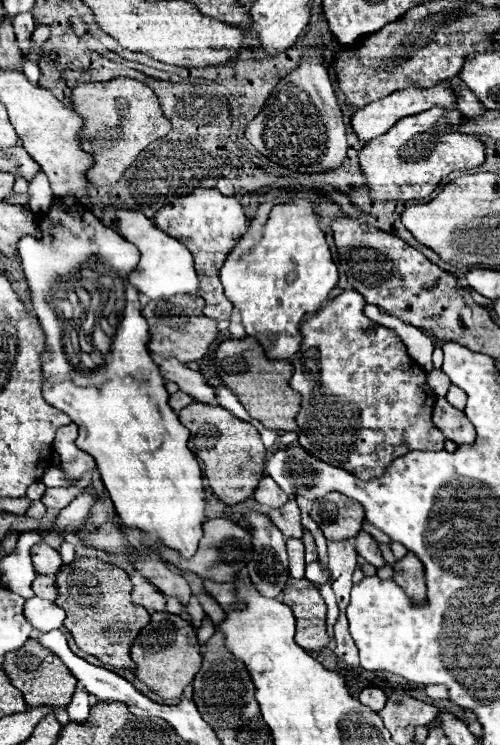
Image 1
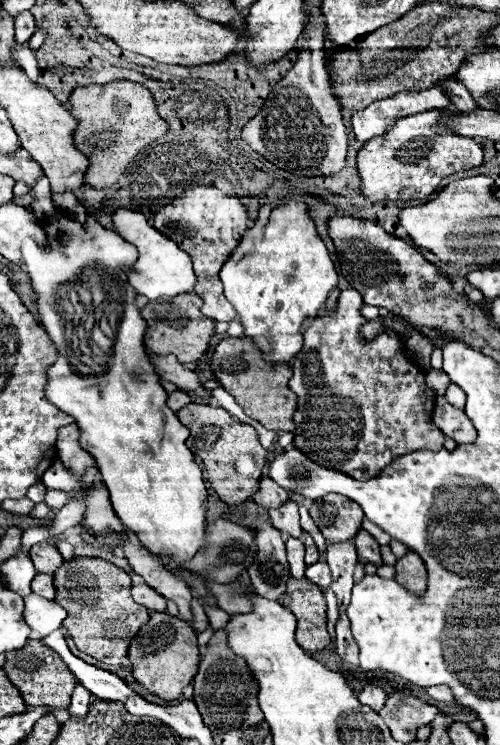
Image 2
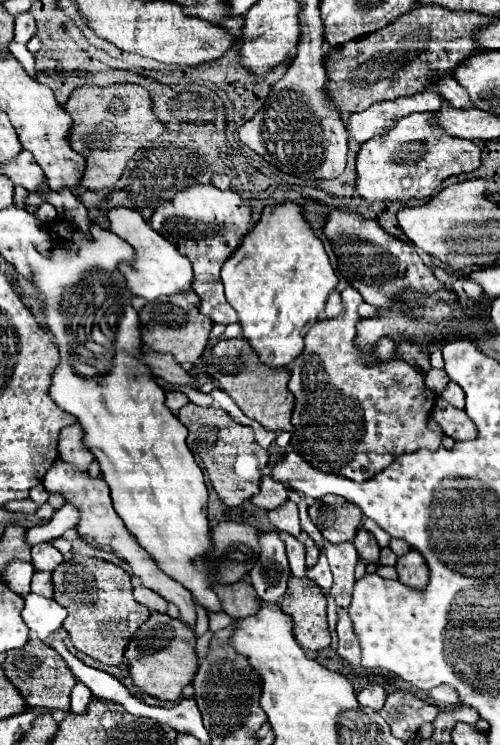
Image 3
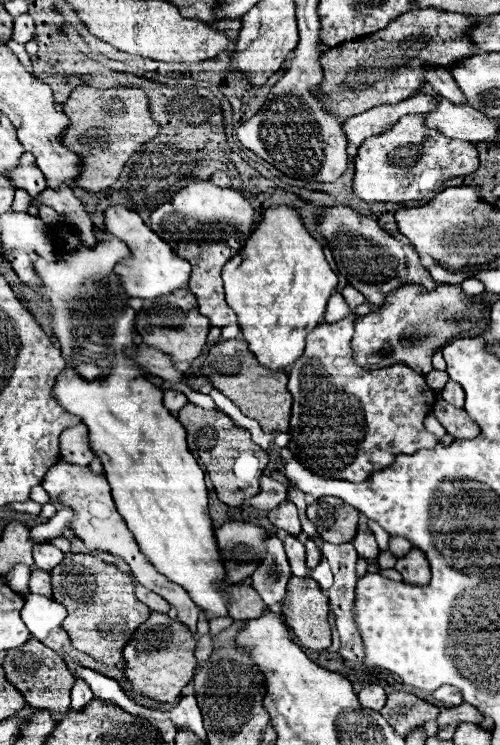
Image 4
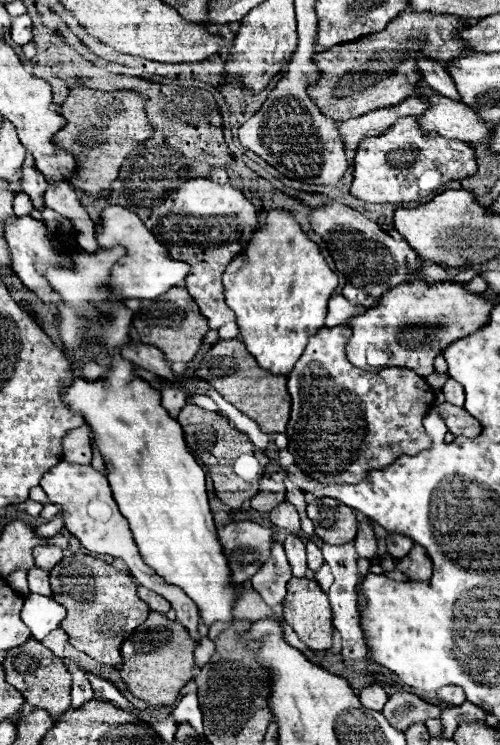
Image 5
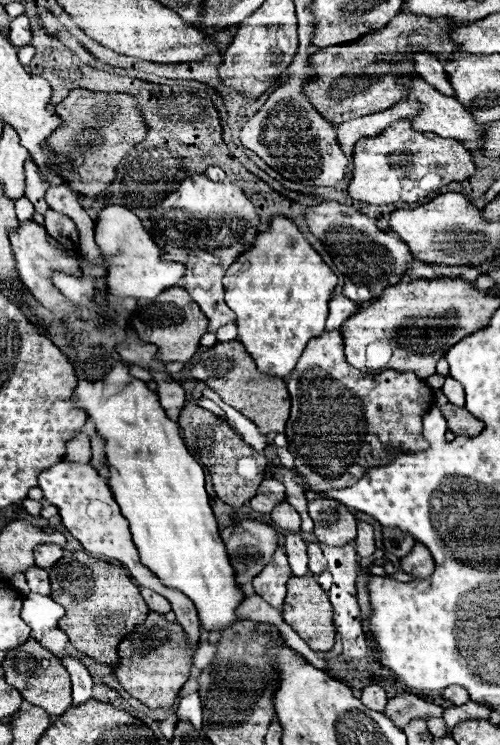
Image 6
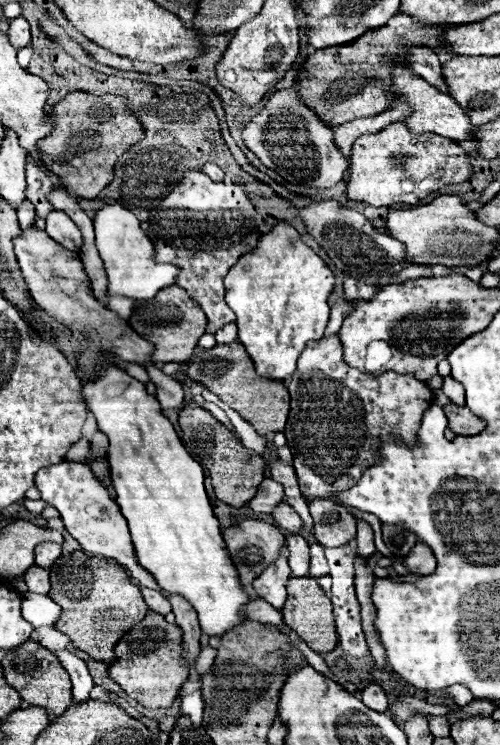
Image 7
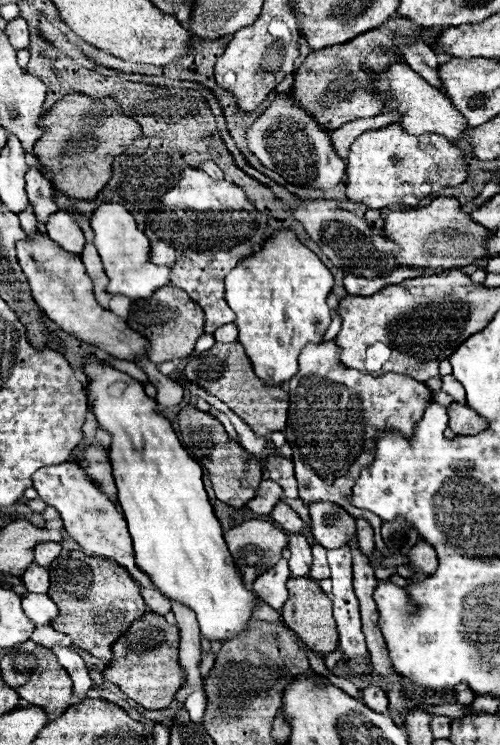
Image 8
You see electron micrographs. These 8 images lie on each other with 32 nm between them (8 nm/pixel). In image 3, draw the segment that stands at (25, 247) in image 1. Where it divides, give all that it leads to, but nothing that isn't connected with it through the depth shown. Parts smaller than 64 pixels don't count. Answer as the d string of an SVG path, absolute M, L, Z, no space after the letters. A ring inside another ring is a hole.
M62 218L50 222L48 234L52 240L50 256L36 252L34 246L26 248L26 258L32 270L34 286L40 292L42 312L46 318L48 332L52 334L60 350L60 364L52 372L48 396L52 398L54 404L58 404L58 408L78 418L78 424L84 430L82 444L98 460L102 478L106 480L110 488L114 510L124 520L126 528L138 538L140 546L158 562L160 568L164 568L168 576L174 576L174 580L190 588L194 600L200 606L220 612L222 610L220 600L210 588L210 584L214 582L212 570L192 564L198 556L204 556L210 552L208 518L206 518L208 490L204 484L204 476L192 452L186 446L188 430L166 408L164 404L166 392L156 384L156 376L150 372L150 366L146 366L140 360L142 358L142 322L138 318L136 308L132 306L134 294L126 288L124 276L118 270L122 262L134 260L134 248L122 238L118 238L116 234L112 234L110 230L102 230L94 222L90 222L90 238L86 238L84 232L74 222L68 222ZM94 336L100 336L100 342L96 342ZM84 356L92 364L108 366L108 372L96 374L92 378L76 374L70 360L80 362L80 358Z

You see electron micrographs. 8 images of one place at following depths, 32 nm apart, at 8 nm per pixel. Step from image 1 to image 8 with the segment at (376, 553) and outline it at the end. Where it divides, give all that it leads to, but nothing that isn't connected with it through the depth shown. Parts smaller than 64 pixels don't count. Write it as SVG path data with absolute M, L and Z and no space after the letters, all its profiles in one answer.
M358 520L358 548L362 554L370 556L374 552L374 532L372 532L372 526L366 522L366 520Z

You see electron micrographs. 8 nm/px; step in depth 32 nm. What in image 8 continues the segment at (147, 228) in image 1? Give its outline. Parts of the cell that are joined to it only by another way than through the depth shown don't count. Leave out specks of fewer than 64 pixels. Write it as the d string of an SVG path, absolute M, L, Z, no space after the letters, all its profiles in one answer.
M102 204L98 210L94 210L90 224L94 230L94 246L110 278L110 294L122 294L128 298L148 298L158 288L170 284L172 268L150 262L150 242L144 232L138 230L134 216L126 208L122 208L120 204Z

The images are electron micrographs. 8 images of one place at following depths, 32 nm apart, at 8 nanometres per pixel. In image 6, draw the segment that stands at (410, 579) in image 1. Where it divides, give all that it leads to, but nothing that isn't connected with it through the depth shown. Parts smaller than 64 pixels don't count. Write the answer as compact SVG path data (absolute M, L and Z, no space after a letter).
M416 544L412 548L412 552L400 560L400 570L414 576L414 578L424 580L424 578L428 578L432 574L434 560L432 560L430 552L422 544Z

